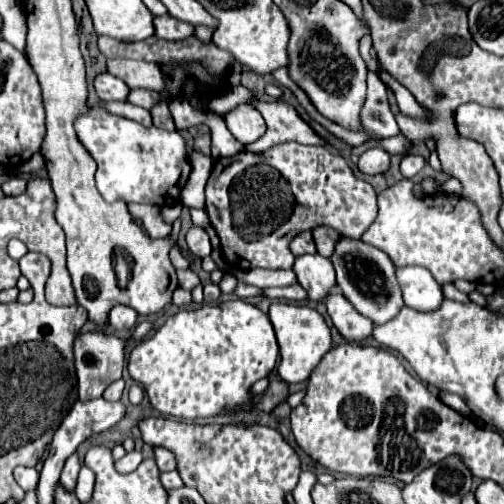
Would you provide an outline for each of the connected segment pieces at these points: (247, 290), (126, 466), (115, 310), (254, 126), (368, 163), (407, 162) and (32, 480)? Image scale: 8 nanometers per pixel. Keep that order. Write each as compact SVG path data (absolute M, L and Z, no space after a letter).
M238 282L234 294L241 299L256 297L262 295L263 289Z
M133 450L133 452L125 454L121 460L117 460L117 462L115 462L115 468L117 468L117 472L133 472L133 470L139 466L139 462L141 462L139 452Z
M113 306L109 310L109 324L115 330L131 330L135 326L137 312L129 306Z
M237 106L225 114L225 124L241 144L251 144L265 134L263 116L253 106Z
M373 146L373 148L369 148L369 150L365 150L361 156L359 156L359 164L357 164L357 168L359 168L359 172L363 172L363 174L371 174L371 176L375 176L375 174L385 174L387 170L389 170L389 152L385 152L383 148L379 148L379 146Z
M409 154L409 156L405 156L401 160L401 174L405 178L413 178L413 176L419 174L419 170L423 168L423 164L425 162L423 162L423 158L419 154Z
M19 466L15 468L15 480L17 484L23 488L23 490L33 490L37 486L37 480L39 480L39 474L35 468L27 468L27 466Z

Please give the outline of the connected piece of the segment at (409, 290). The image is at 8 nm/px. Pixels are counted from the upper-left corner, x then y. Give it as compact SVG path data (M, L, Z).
M423 266L397 268L397 278L403 294L403 302L415 310L437 310L443 300L441 286L431 272Z

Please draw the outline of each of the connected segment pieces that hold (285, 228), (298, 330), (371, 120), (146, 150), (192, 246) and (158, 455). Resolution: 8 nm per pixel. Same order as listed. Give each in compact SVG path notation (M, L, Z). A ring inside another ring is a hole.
M283 142L259 158L261 164L245 174L235 174L235 156L215 160L205 186L205 212L219 236L229 268L291 268L295 256L289 250L289 242L299 232L325 224L343 236L361 238L377 218L377 192L373 186L357 180L347 162L341 156L333 156L325 146Z
M275 302L269 308L269 320L275 328L275 336L277 336L277 342L279 342L279 354L281 354L277 374L287 384L299 384L299 382L307 380L311 370L323 358L323 354L327 350L331 350L331 346L333 346L329 326L325 324L323 316L309 306L293 306L293 304Z
M375 72L367 74L367 102L363 106L361 124L375 132L377 138L389 138L399 134L399 126L387 102L387 88Z
M93 106L87 114L79 116L75 120L75 130L83 146L97 162L95 180L107 202L121 198L125 202L171 206L179 200L191 166L185 156L185 140L177 130L167 132L155 126L145 128L139 122L113 116L99 106ZM169 188L173 188L173 196L167 194Z
M197 226L189 228L185 242L187 242L187 250L197 258L205 258L211 254L211 242L209 242L209 236L203 228L197 228Z
M155 448L155 462L161 472L175 470L175 456L167 448Z

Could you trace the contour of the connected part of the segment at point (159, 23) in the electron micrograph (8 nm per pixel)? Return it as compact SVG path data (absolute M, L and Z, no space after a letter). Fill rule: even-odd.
M165 14L163 18L155 16L155 36L163 40L183 40L193 36L193 26L189 22L171 18L169 14Z

